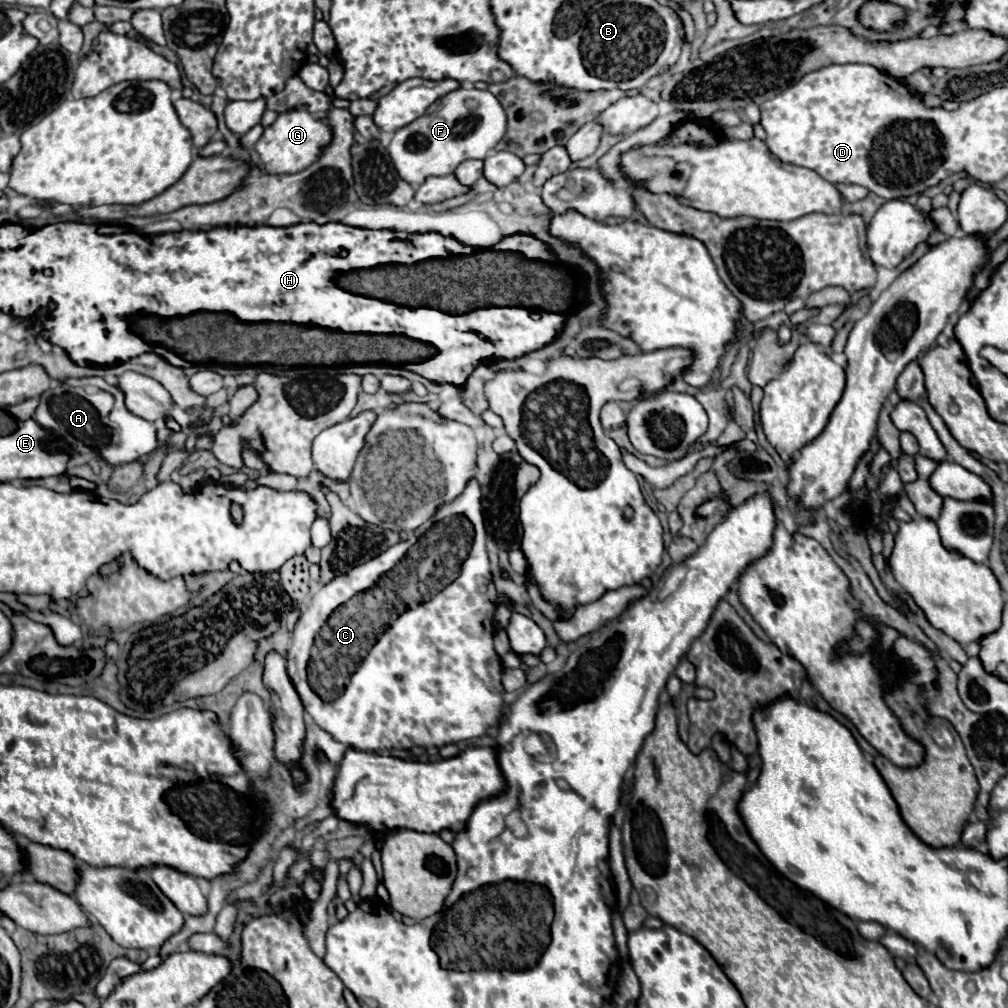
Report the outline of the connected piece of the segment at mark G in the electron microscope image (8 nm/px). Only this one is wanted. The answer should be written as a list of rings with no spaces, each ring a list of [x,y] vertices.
[[[298,108],[280,114],[272,126],[264,128],[264,134],[256,142],[254,150],[268,174],[296,174],[318,160],[322,148],[330,142],[330,138],[332,134],[324,120],[316,120],[306,108]]]

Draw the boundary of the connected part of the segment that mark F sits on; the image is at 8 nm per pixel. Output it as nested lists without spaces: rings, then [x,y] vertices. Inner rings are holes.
[[[464,88],[448,92],[444,98],[438,98],[418,120],[410,122],[408,126],[394,132],[392,142],[388,144],[390,158],[400,174],[408,184],[422,184],[426,176],[448,176],[456,170],[456,166],[464,160],[484,160],[494,146],[502,140],[506,134],[506,112],[500,106],[500,102],[488,92],[488,90],[476,90],[476,88]],[[466,100],[476,100],[478,108],[472,112],[466,108]]]

